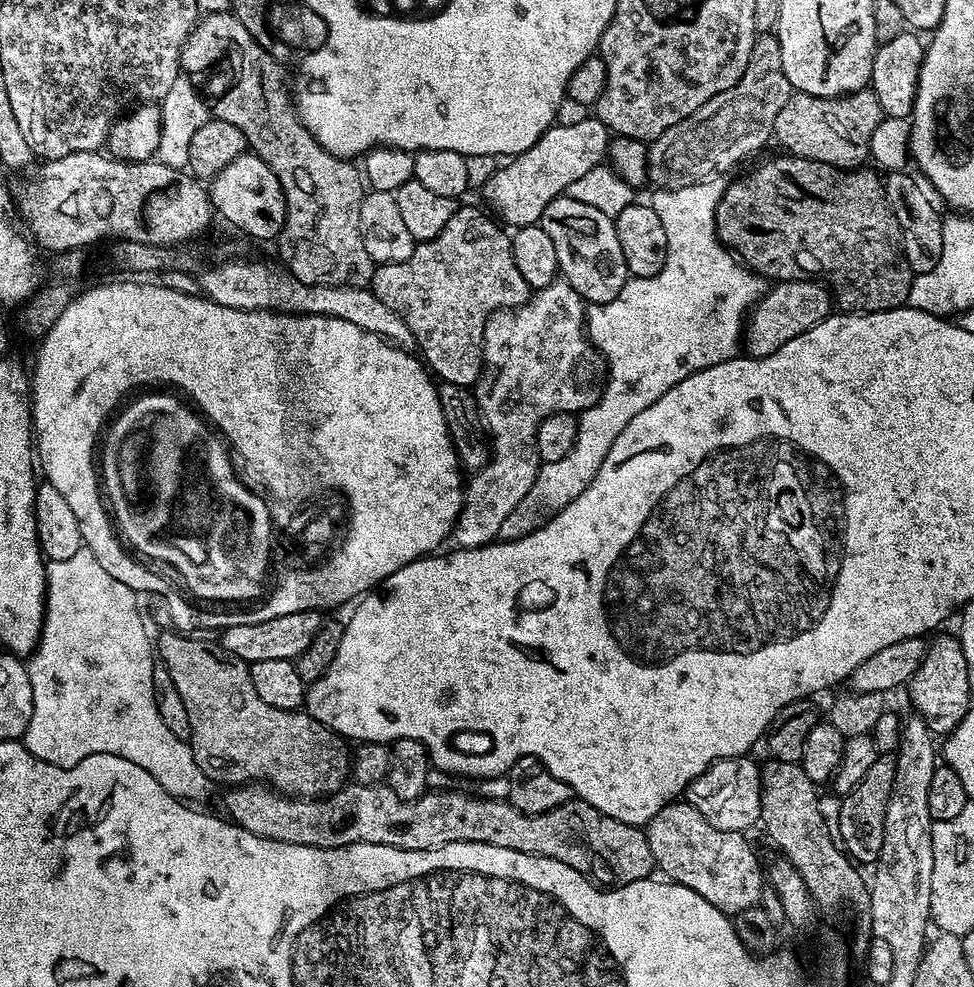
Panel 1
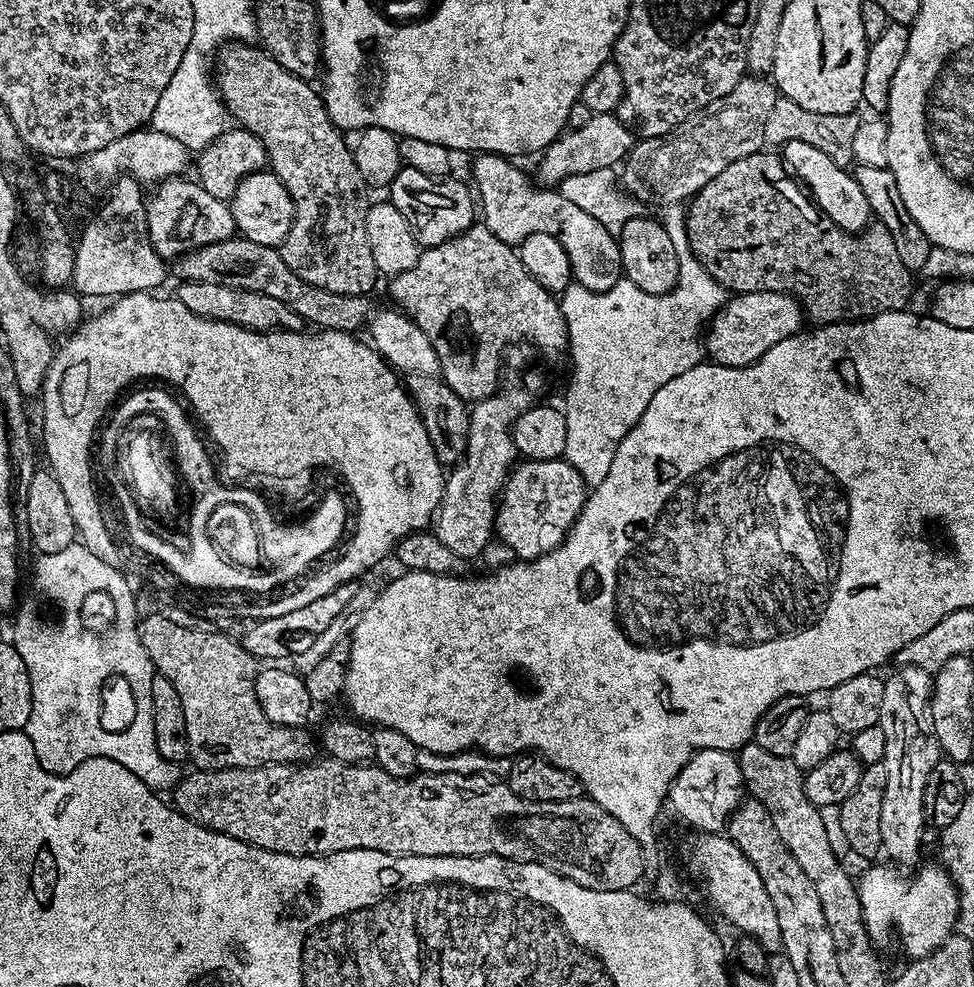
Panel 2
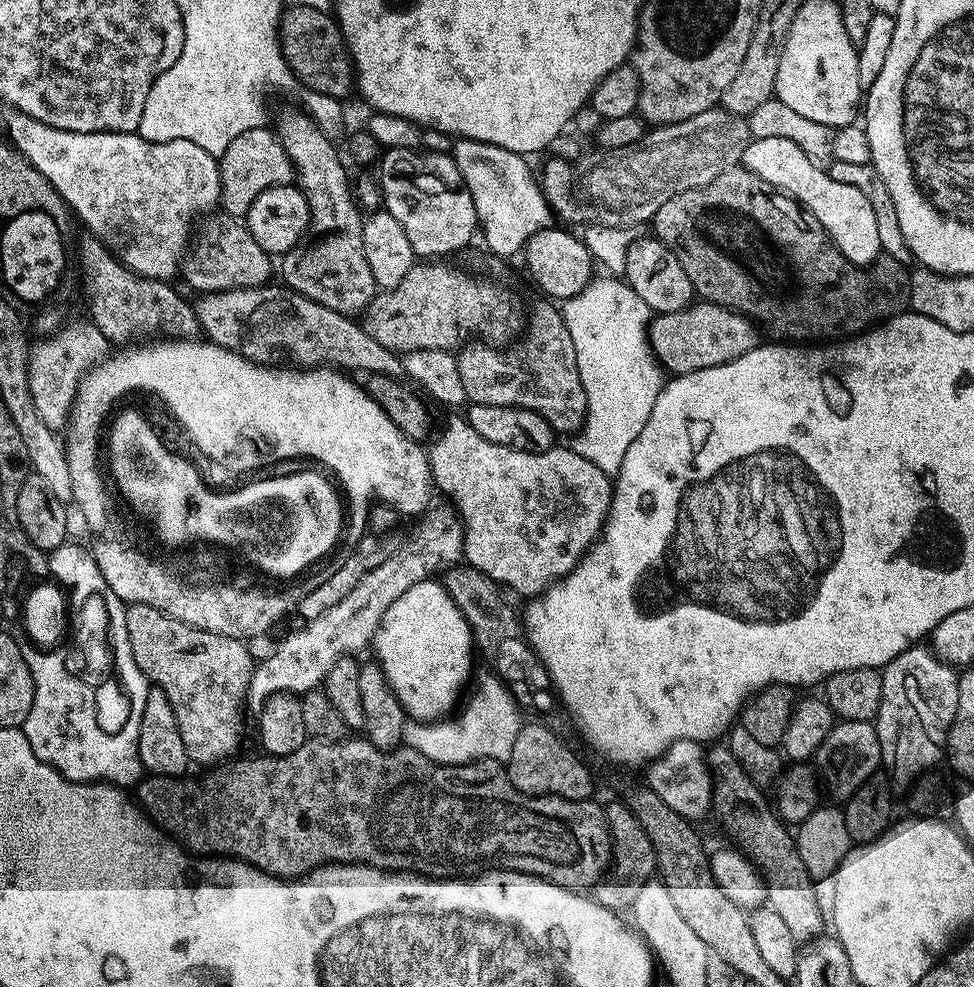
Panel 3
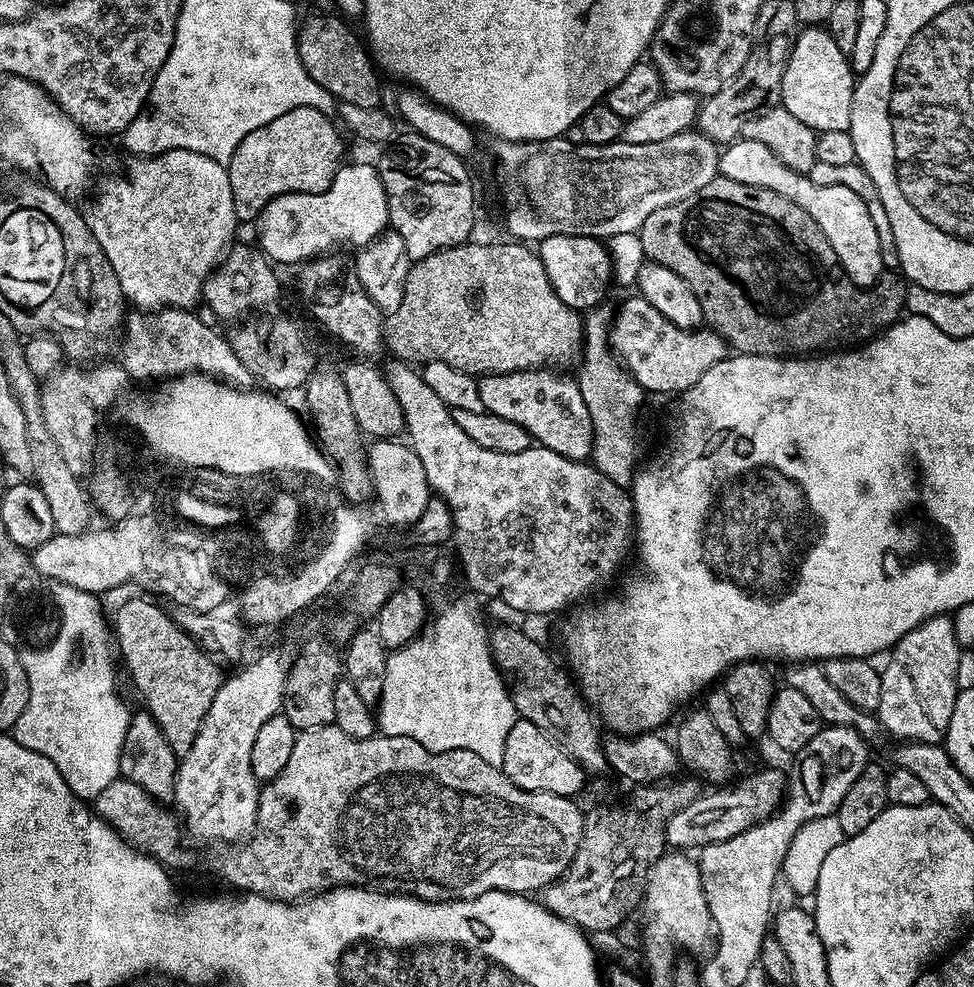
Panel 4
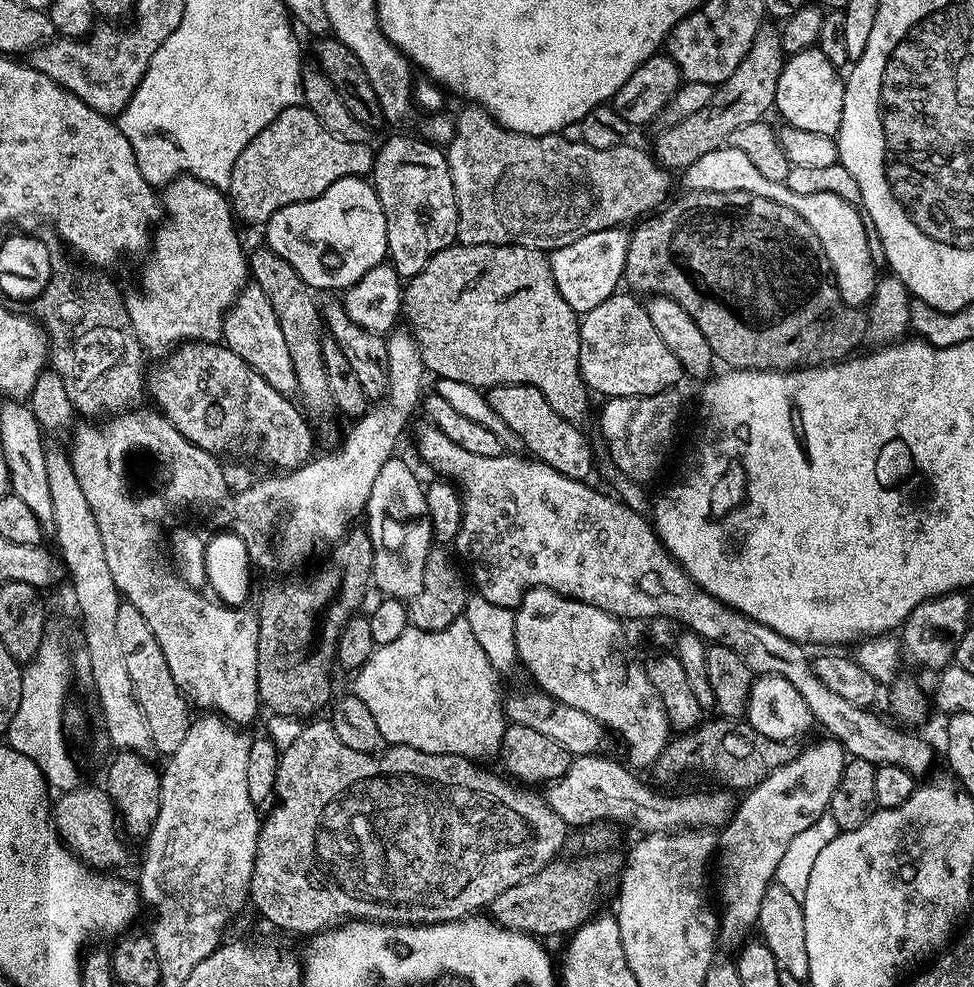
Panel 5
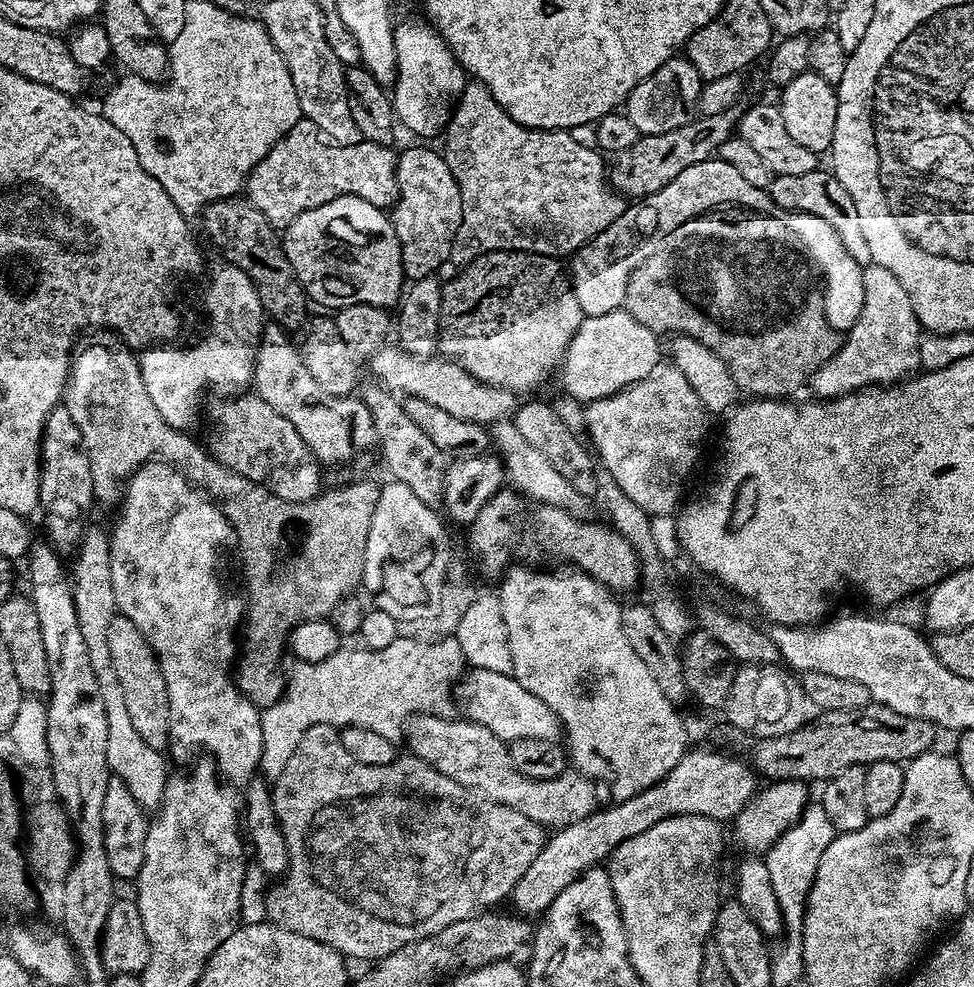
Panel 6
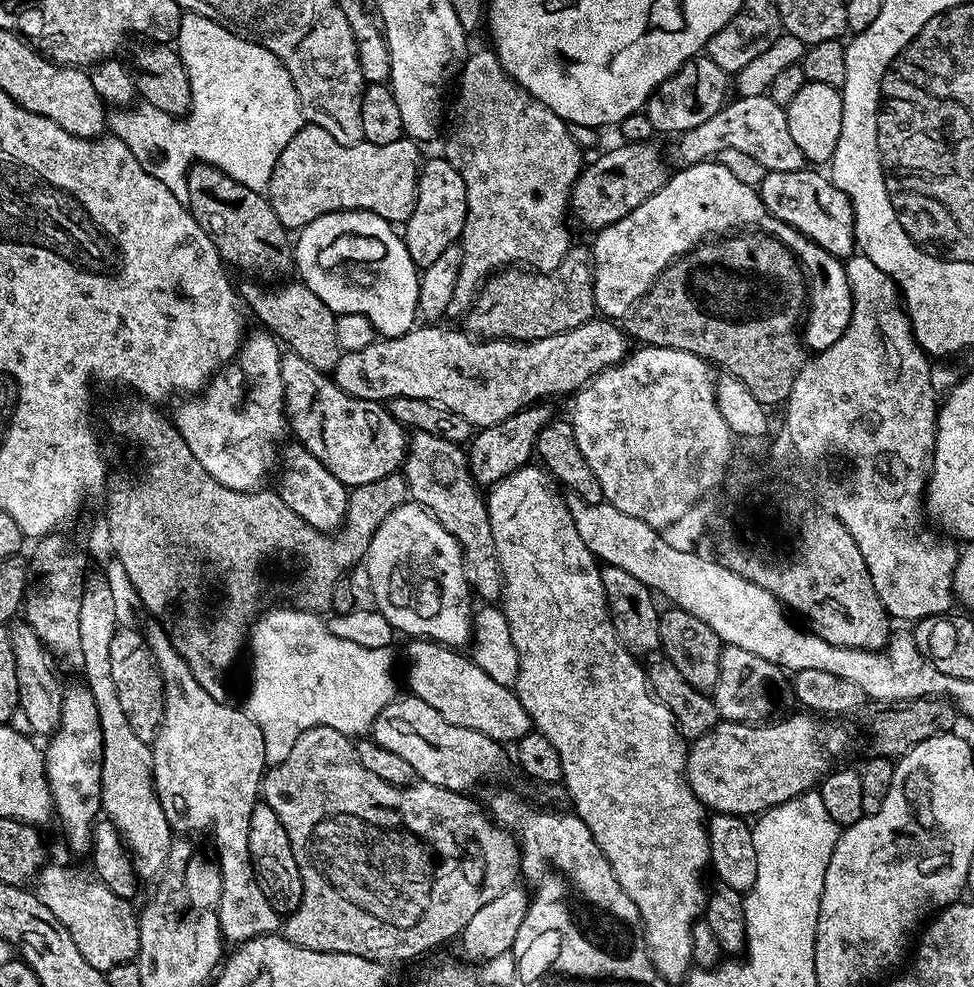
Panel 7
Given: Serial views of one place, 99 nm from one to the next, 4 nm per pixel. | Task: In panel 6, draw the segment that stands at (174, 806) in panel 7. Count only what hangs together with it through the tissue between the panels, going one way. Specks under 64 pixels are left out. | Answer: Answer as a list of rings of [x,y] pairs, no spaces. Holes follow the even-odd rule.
[[[158,459],[149,460],[128,477],[119,508],[108,536],[110,586],[114,586],[117,613],[138,626],[160,664],[168,695],[171,759],[184,760],[197,748],[200,754],[211,757],[225,781],[247,785],[257,775],[262,758],[262,712],[243,696],[232,673],[238,660],[238,633],[246,612],[245,601],[228,596],[220,581],[220,548],[233,547],[232,524],[207,492],[197,488],[173,464]]]

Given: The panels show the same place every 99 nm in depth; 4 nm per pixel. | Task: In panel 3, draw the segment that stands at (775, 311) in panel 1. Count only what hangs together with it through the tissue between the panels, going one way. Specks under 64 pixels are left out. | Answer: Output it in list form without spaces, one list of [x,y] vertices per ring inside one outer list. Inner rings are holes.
[[[696,302],[682,312],[659,313],[648,329],[648,343],[652,345],[656,359],[669,373],[684,376],[710,366],[729,364],[754,350],[758,347],[755,326],[753,317],[745,316],[743,312],[720,304]]]

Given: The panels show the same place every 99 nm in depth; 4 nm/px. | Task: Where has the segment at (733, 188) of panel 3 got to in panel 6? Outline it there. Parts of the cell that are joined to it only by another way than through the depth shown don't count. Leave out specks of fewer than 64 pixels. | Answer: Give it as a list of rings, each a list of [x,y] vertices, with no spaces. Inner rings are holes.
[[[724,206],[719,210],[704,212],[700,216],[695,216],[694,219],[686,221],[685,224],[675,228],[668,236],[663,237],[647,253],[630,274],[630,282],[626,286],[626,298],[622,308],[623,311],[629,312],[634,318],[638,318],[638,322],[642,322],[642,326],[646,326],[651,332],[681,334],[702,342],[702,346],[706,346],[714,354],[718,354],[718,358],[722,358],[722,362],[726,362],[737,389],[744,391],[745,388],[746,391],[750,392],[748,394],[751,397],[788,398],[791,397],[791,392],[798,391],[803,384],[805,387],[826,361],[834,358],[834,354],[840,349],[842,343],[841,333],[832,328],[826,318],[821,277],[817,275],[814,268],[814,273],[812,273],[811,267],[813,268],[813,265],[806,255],[805,245],[800,237],[796,235],[796,229],[792,227],[787,219],[779,220],[776,214],[758,212],[739,206]]]

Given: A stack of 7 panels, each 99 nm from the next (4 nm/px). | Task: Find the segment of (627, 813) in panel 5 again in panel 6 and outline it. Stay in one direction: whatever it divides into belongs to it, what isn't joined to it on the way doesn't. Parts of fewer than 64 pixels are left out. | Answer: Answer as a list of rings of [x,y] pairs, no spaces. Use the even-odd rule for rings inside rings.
[[[444,714],[413,715],[406,725],[406,740],[408,736],[411,755],[425,760],[446,774],[446,778],[454,778],[454,782],[485,796],[487,800],[510,806],[510,810],[518,810],[518,814],[526,814],[530,822],[538,822],[545,830],[565,828],[596,811],[598,784],[591,776],[584,776],[575,770],[565,770],[554,778],[529,778],[514,770],[508,744],[490,734],[486,726],[467,718],[448,718]]]

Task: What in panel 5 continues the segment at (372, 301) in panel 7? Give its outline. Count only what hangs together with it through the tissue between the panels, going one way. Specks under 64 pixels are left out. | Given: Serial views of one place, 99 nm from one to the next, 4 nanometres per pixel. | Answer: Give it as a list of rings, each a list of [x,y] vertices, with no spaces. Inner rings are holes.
[[[335,184],[325,190],[318,198],[298,202],[290,206],[282,206],[268,220],[267,247],[286,260],[301,275],[312,290],[318,288],[340,288],[347,290],[355,286],[367,272],[385,263],[388,254],[386,238],[386,214],[382,210],[382,202],[375,194],[363,196],[360,192]]]

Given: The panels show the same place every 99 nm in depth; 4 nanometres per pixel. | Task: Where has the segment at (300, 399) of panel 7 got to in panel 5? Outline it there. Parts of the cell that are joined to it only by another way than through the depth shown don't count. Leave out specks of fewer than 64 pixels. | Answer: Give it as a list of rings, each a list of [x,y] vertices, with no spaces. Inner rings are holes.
[[[248,282],[240,289],[236,301],[229,306],[227,314],[224,315],[221,339],[234,354],[238,354],[244,362],[256,370],[274,390],[285,394],[297,391],[294,364],[286,348],[285,335],[282,334],[278,317],[274,314],[274,307],[266,298],[262,286],[255,282]]]

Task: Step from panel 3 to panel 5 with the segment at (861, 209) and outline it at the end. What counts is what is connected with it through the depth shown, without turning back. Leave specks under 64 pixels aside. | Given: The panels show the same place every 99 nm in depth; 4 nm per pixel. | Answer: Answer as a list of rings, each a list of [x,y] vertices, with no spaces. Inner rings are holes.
[[[727,146],[718,150],[710,150],[710,154],[702,154],[698,162],[683,169],[685,189],[688,192],[749,192],[762,198],[770,198],[782,206],[790,206],[803,220],[810,230],[818,234],[818,242],[822,242],[822,250],[826,250],[826,258],[832,267],[832,274],[842,298],[851,308],[867,305],[876,289],[878,273],[872,261],[872,248],[868,245],[870,228],[857,205],[838,198],[838,194],[823,192],[822,194],[797,194],[790,190],[787,182],[770,182],[750,162],[742,150],[734,150]]]

